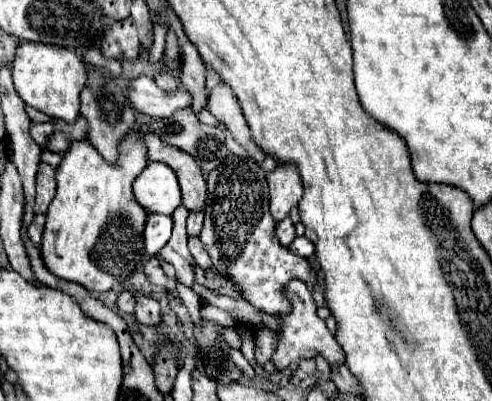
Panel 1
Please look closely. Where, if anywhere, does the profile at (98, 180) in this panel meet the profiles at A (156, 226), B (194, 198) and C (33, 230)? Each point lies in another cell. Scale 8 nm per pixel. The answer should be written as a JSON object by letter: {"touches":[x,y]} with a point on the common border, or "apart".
{"A":{"touches":[142,236]},"B":{"touches":[145,146]},"C":{"touches":[42,230]}}

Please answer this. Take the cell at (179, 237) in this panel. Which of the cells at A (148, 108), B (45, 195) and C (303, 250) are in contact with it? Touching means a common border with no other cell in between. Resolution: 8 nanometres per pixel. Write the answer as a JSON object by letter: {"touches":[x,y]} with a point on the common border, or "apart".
{"A":"apart","B":"apart","C":"apart"}

